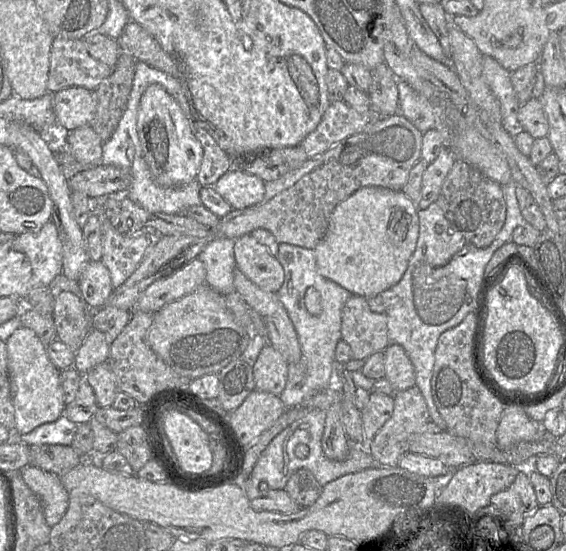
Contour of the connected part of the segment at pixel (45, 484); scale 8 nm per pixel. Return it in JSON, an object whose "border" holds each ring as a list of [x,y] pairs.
{"border":[[[27,465],[19,475],[42,502],[46,523],[56,525],[65,514],[69,504],[69,494],[63,486],[60,476],[44,471],[34,465]]]}

